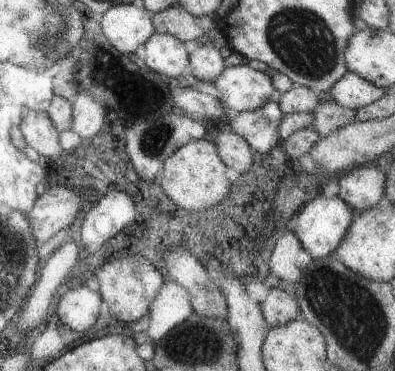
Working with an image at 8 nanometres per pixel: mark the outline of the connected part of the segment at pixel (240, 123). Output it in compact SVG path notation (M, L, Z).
M276 98L269 99L260 108L230 114L229 127L247 142L253 152L268 154L281 140L278 123L283 114Z

